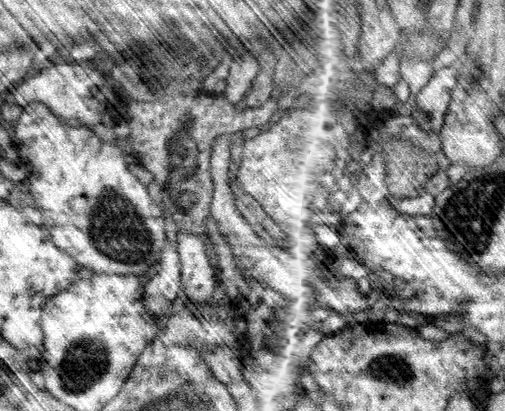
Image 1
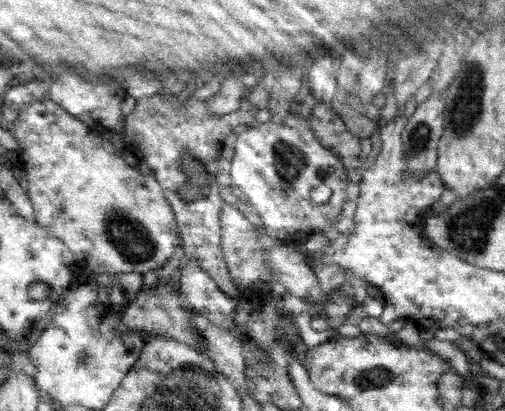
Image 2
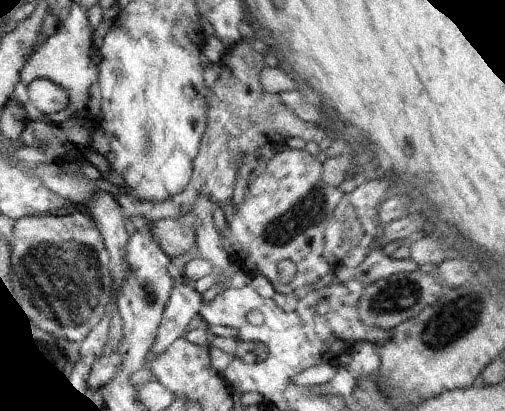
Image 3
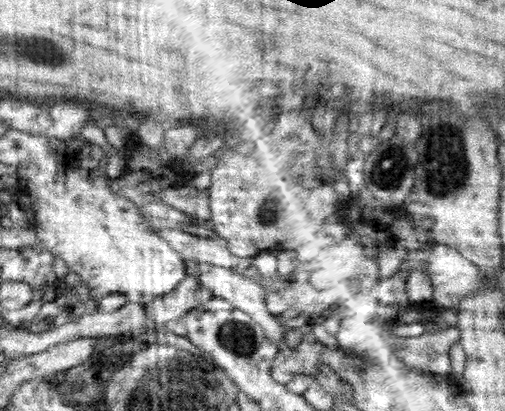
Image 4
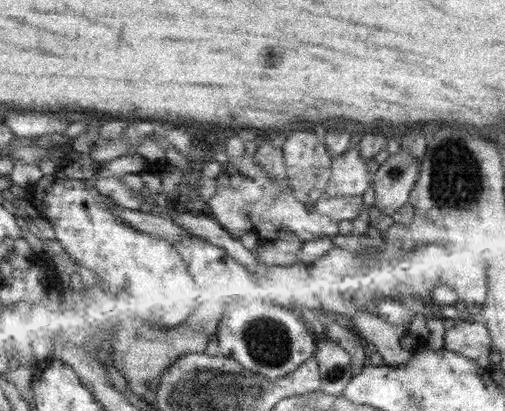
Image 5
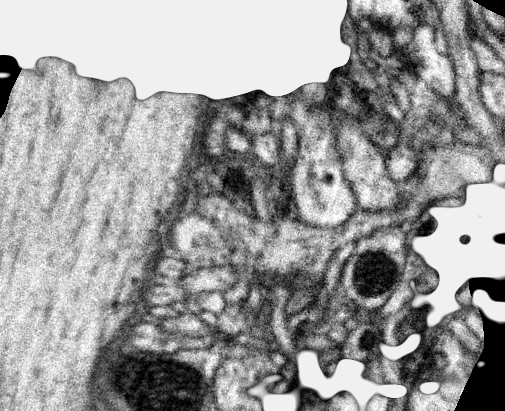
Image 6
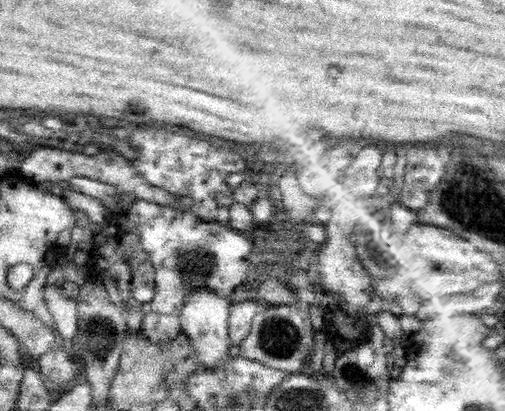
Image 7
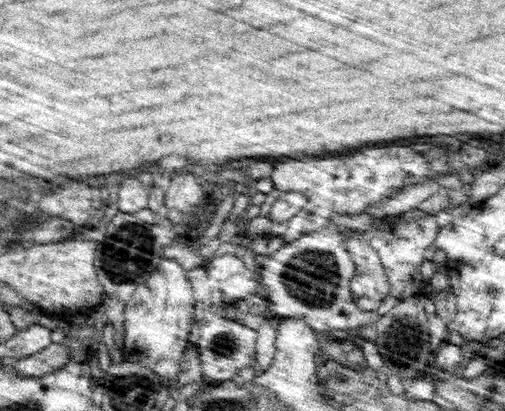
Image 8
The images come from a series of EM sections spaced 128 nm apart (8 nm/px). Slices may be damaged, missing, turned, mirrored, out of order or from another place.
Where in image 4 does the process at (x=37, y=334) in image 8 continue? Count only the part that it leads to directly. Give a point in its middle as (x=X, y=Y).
(x=430, y=354)

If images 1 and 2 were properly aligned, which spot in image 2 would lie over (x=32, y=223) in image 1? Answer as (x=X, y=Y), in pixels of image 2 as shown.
(x=34, y=215)

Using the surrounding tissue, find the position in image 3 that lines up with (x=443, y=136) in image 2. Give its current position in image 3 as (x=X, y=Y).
(x=434, y=308)

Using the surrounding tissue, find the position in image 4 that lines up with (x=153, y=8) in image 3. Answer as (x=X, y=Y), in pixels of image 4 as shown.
(x=36, y=166)

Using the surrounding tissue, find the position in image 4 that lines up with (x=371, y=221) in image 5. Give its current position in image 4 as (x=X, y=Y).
(x=357, y=221)

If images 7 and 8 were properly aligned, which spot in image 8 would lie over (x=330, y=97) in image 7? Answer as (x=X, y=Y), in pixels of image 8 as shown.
(x=162, y=114)

